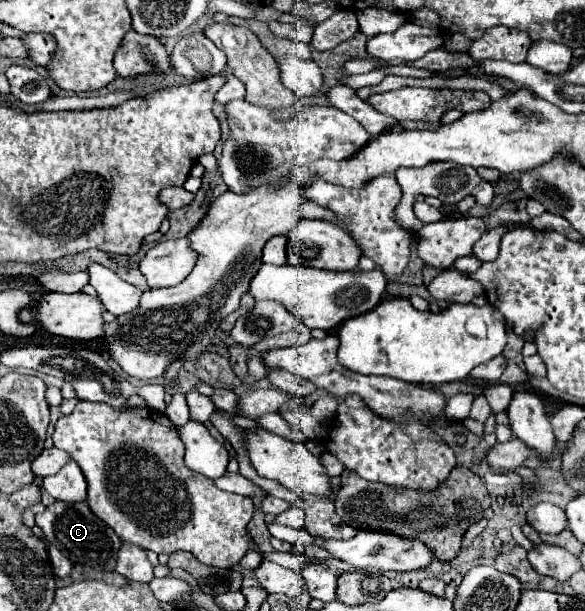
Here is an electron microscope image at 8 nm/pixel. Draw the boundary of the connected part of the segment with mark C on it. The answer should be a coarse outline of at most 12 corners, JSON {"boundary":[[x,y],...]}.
{"boundary":[[86,502],[36,514],[72,564],[114,570],[120,538]]}

